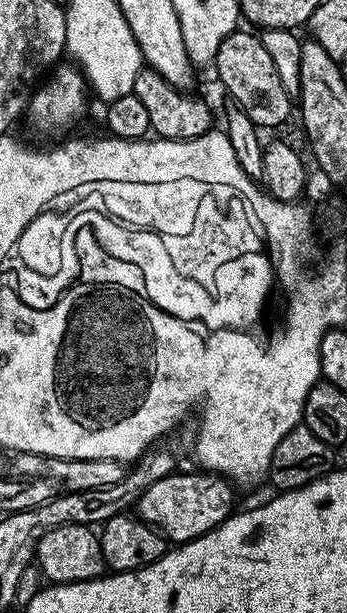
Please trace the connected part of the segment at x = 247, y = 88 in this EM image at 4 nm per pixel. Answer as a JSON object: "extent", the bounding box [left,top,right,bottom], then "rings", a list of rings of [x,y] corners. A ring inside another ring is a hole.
{"extent":[215,30,291,129],"rings":[[[235,30],[227,38],[223,38],[223,46],[219,46],[215,69],[225,92],[232,103],[251,118],[258,129],[277,128],[289,116],[291,97],[283,90],[283,82],[279,82],[279,70],[275,70],[275,62],[271,62],[271,54],[263,46],[260,35],[252,36],[249,32]]]}

